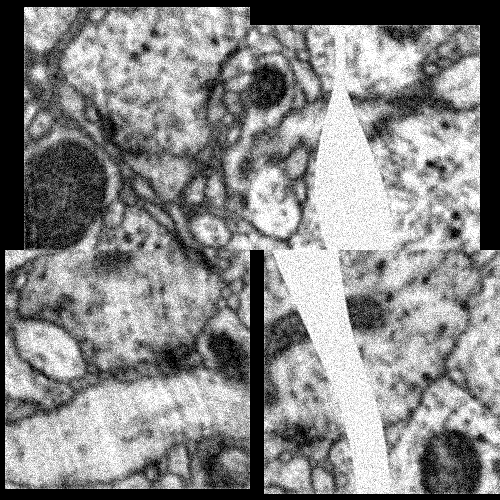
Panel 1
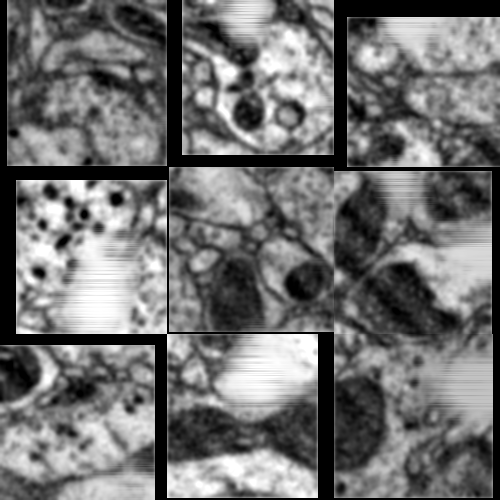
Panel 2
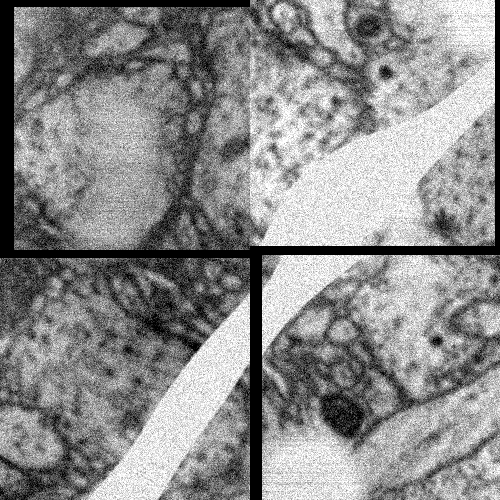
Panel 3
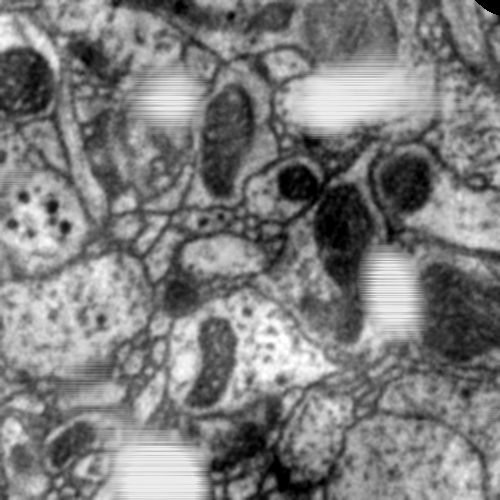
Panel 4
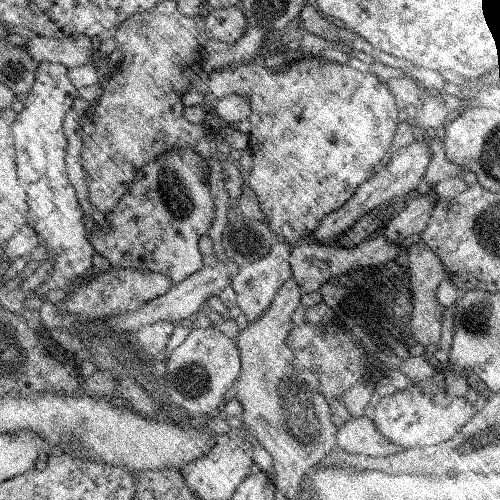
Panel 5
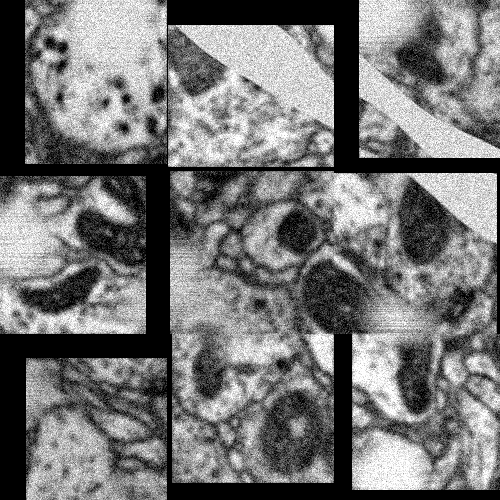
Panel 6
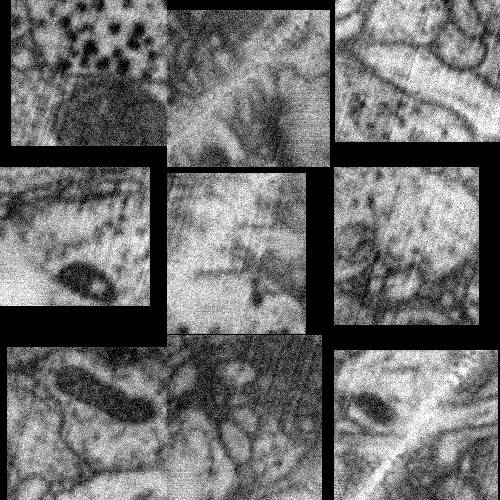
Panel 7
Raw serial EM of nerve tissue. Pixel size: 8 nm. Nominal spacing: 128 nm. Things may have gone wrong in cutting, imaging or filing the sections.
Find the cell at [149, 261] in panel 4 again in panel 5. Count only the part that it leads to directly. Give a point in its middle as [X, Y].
[255, 285]

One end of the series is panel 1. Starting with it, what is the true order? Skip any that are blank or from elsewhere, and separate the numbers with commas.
1, 3, 5, 4, 2, 6, 7

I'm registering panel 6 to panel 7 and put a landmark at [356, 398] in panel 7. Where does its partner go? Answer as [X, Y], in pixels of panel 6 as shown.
[408, 374]

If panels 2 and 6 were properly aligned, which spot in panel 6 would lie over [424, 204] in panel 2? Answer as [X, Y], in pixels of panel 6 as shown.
[294, 381]

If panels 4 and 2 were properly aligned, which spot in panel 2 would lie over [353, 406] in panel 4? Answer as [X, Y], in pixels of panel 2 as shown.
[401, 84]

